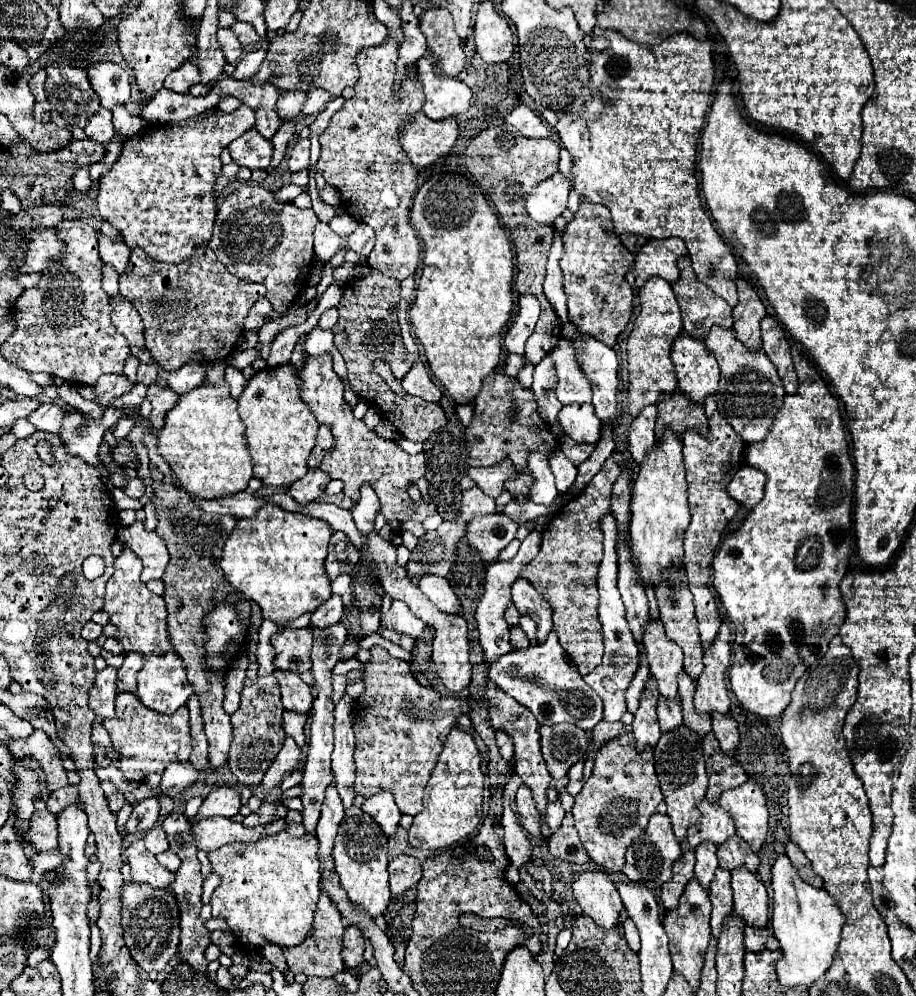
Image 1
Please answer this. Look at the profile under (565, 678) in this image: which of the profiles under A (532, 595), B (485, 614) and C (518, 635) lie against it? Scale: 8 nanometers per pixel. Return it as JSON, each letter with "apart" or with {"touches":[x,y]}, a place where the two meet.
{"A":{"touches":[546,636]},"B":{"touches":[499,657]},"C":{"touches":[521,648]}}

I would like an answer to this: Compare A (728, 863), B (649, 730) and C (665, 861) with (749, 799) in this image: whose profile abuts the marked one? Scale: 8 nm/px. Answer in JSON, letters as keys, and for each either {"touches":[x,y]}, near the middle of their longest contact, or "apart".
{"A":{"touches":[747,843]},"B":"apart","C":"apart"}

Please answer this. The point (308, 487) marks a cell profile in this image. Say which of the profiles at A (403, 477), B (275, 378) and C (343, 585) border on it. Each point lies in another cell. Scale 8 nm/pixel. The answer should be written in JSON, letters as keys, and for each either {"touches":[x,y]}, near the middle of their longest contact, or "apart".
{"A":{"touches":[325,473]},"B":{"touches":[300,478]},"C":"apart"}

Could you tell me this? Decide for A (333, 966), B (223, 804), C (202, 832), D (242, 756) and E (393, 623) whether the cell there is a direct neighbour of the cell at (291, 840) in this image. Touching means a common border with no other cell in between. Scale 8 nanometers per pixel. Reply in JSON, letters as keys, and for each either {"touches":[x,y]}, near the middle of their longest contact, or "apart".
{"A":{"touches":[313,924]},"B":"apart","C":{"touches":[253,841]},"D":"apart","E":"apart"}

